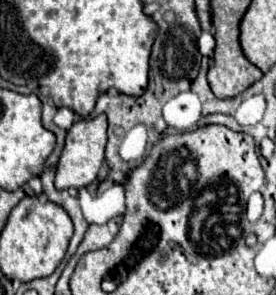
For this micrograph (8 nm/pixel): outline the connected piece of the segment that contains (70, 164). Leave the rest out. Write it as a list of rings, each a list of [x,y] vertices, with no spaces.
[[[98,115],[94,119],[80,119],[72,125],[72,129],[68,131],[68,137],[66,137],[64,151],[58,161],[56,189],[70,189],[70,187],[82,189],[96,181],[96,177],[102,169],[102,163],[104,163],[104,149],[108,143],[106,129],[108,129],[108,123],[106,123],[104,115]]]

